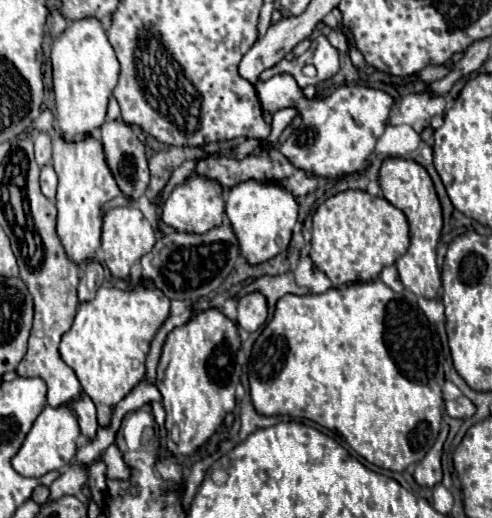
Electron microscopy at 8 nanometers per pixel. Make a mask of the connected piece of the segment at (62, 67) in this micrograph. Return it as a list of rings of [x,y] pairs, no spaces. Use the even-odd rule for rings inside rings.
[[[96,18],[70,20],[66,30],[54,38],[50,62],[54,72],[56,120],[66,140],[82,140],[106,120],[108,98],[118,82],[120,64],[108,42],[102,22]]]

